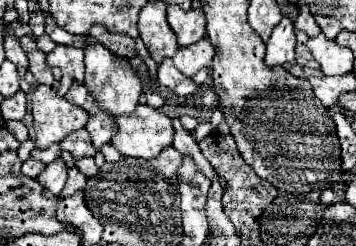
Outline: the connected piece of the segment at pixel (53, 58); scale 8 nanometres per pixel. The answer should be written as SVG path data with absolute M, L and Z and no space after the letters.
M56 45L56 49L48 55L48 65L58 67L62 71L58 87L58 93L62 97L76 81L84 81L84 49Z

